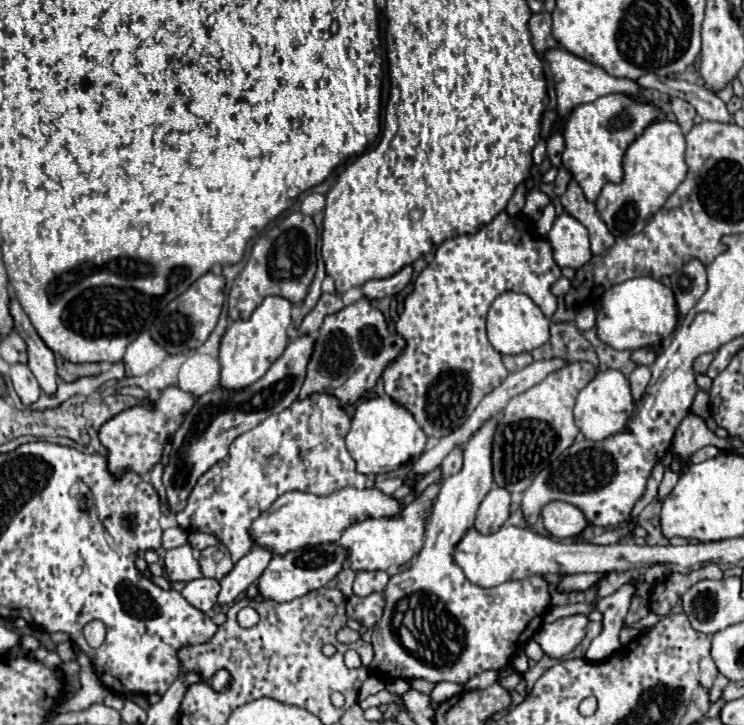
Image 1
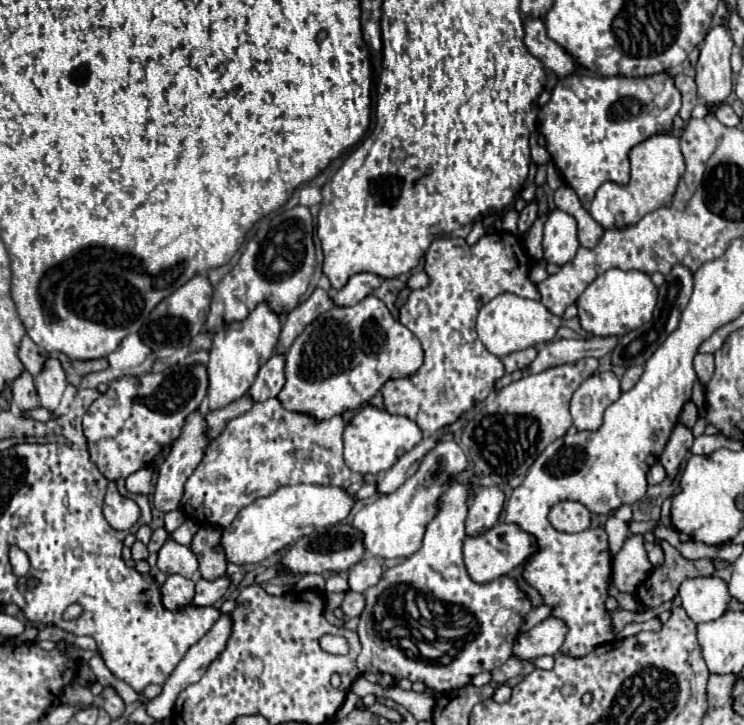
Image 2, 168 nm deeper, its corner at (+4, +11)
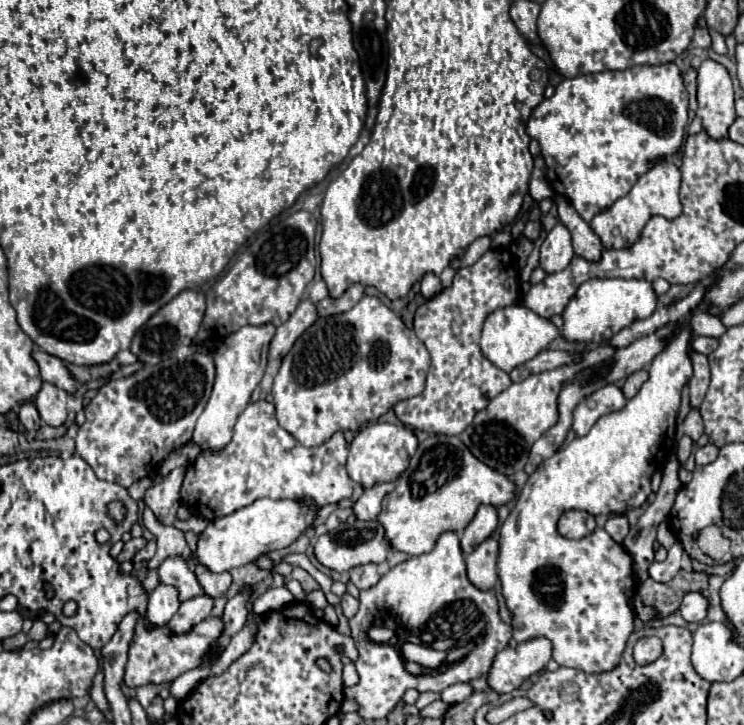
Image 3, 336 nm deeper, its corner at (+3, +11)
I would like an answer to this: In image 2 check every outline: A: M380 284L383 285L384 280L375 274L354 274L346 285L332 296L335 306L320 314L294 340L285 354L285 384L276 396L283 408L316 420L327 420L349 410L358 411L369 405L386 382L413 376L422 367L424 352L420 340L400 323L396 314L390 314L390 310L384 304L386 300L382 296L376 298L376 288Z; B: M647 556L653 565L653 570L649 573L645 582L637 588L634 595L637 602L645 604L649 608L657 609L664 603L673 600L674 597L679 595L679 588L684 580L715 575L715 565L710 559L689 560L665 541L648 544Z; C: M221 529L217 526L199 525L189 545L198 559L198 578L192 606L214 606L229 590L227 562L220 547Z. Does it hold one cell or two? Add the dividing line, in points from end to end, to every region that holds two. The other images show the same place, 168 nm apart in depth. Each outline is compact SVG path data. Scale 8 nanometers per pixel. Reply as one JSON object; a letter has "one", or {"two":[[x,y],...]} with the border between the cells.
{"A":{"two":[[375,293],[371,292],[351,305],[335,306]]},"B":{"two":[[658,542],[664,556],[663,561],[653,567]]},"C":{"two":[[226,575],[224,574],[210,580],[201,576],[198,577]]}}

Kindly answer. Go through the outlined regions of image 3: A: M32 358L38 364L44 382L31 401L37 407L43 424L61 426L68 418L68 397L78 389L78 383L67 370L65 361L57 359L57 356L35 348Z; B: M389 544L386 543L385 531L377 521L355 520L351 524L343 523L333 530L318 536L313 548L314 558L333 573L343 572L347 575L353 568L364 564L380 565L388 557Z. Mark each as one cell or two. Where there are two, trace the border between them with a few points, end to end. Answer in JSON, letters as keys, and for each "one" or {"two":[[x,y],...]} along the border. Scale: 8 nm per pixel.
{"A":{"two":[[44,381],[54,383],[69,395]]},"B":"one"}

